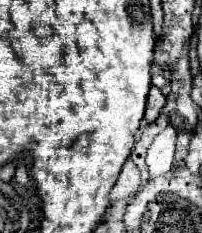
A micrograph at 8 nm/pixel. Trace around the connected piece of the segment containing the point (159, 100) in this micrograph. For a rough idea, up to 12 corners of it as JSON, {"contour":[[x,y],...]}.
{"contour":[[151,86],[147,94],[145,118],[157,120],[165,106],[165,96],[159,88]]}

